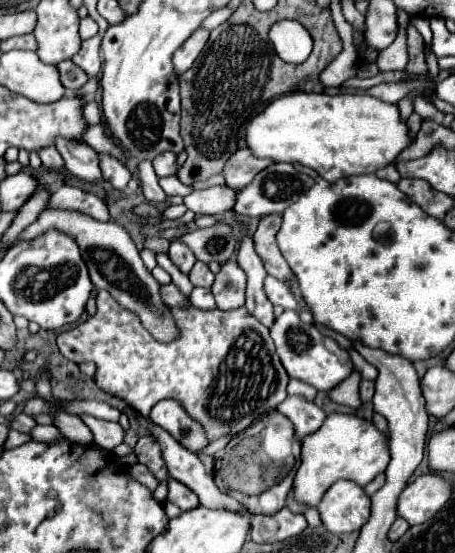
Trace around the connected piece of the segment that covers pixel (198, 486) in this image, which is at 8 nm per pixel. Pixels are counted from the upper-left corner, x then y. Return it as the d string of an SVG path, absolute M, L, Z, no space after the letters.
M150 423L150 431L160 441L162 457L168 465L170 477L184 483L186 487L190 487L198 495L200 505L204 505L208 509L228 509L234 513L244 511L244 507L240 507L240 503L234 497L228 497L226 493L222 493L216 487L216 483L212 481L212 477L206 475L204 465L198 455L184 449L178 441L172 439L172 435L168 435L158 425Z

